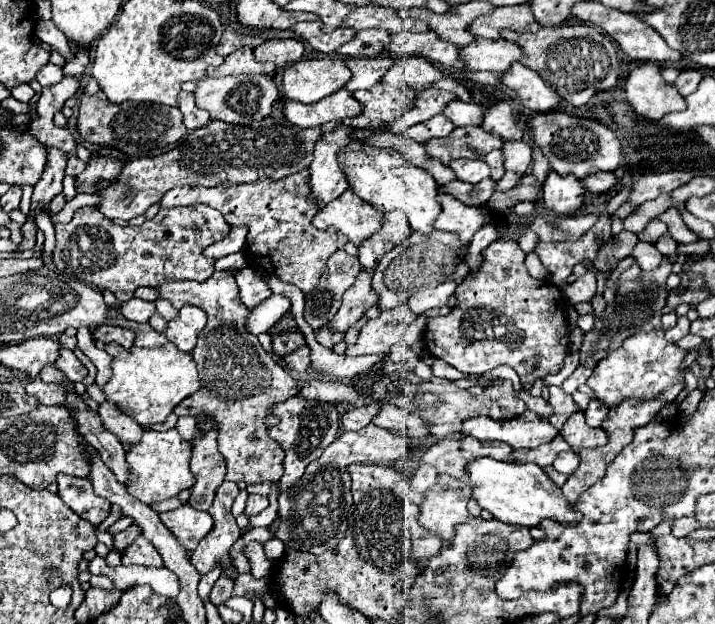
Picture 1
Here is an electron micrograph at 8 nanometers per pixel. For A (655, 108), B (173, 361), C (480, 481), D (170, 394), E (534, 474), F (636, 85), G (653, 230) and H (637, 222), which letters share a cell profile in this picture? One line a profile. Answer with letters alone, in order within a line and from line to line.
A F
B D
C E
G
H

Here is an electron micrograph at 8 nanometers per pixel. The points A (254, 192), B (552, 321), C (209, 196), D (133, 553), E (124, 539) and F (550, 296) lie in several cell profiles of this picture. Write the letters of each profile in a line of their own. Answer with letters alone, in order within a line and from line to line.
A C
B F
D
E

